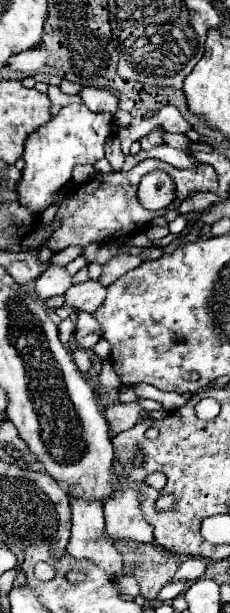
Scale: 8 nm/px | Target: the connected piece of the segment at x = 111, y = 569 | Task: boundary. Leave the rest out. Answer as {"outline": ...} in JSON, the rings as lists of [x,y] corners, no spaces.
{"outline":[[[70,496],[70,508],[72,508],[72,536],[70,542],[66,546],[68,554],[72,554],[74,558],[82,560],[88,558],[92,562],[96,562],[100,568],[104,568],[112,578],[120,578],[124,572],[124,562],[120,552],[114,546],[114,540],[106,534],[106,526],[104,526],[104,512],[102,512],[102,502],[100,500],[84,500],[84,498],[76,498]]]}

